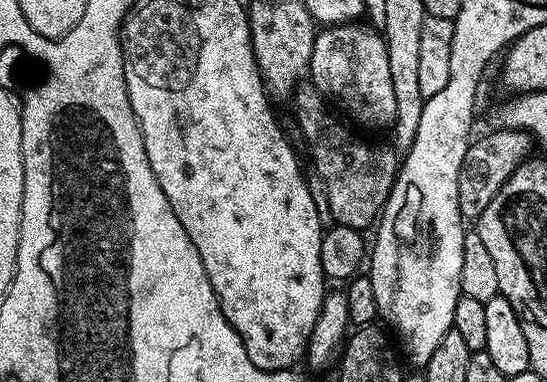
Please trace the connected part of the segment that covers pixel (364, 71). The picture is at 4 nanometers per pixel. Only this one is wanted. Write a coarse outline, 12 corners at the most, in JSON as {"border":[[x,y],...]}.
{"border":[[322,28],[309,77],[359,124],[385,130],[395,91],[385,38]]}

